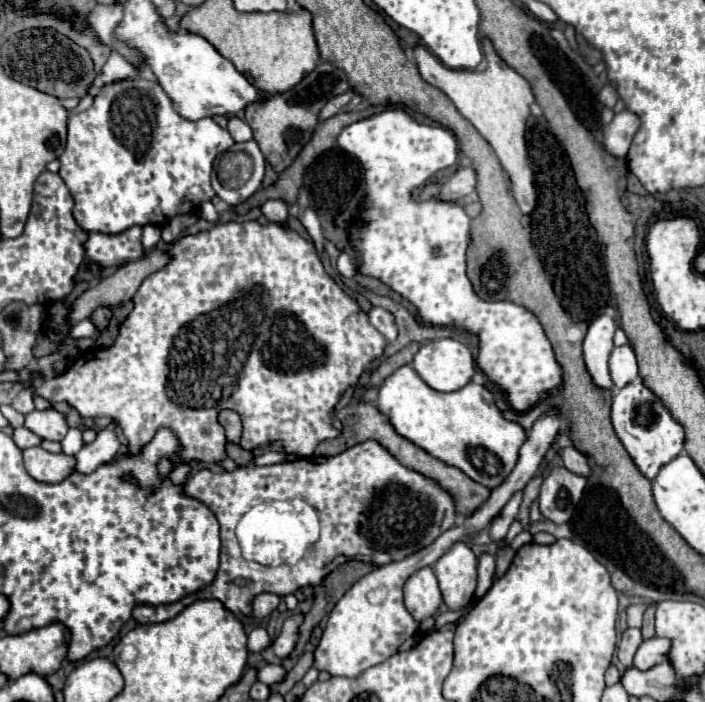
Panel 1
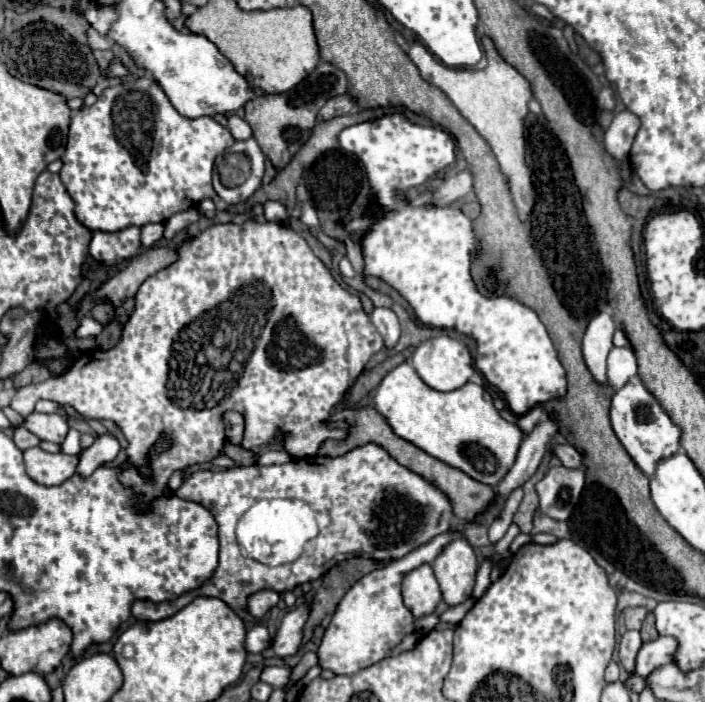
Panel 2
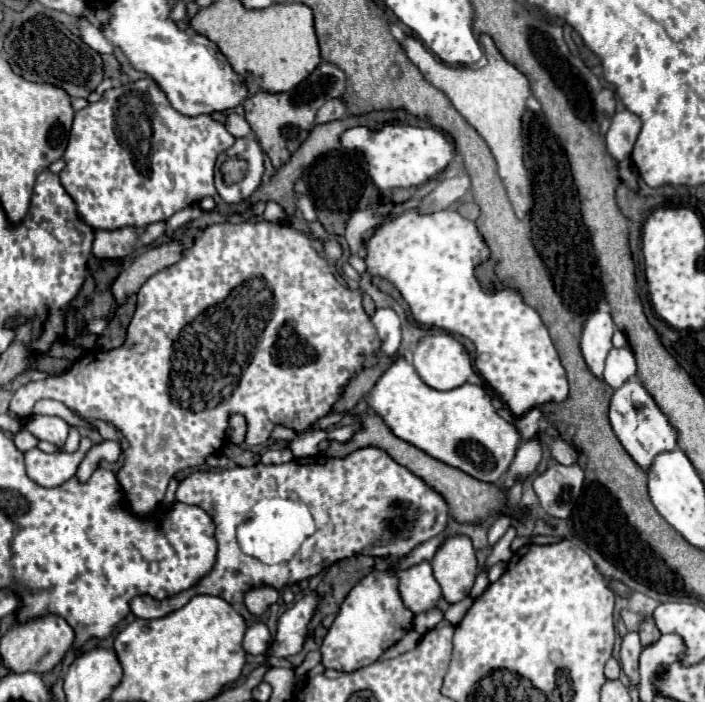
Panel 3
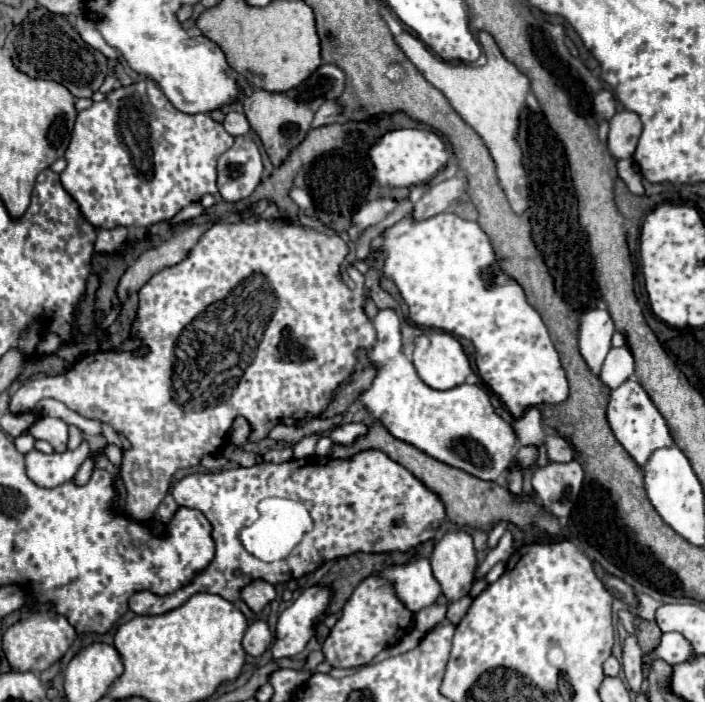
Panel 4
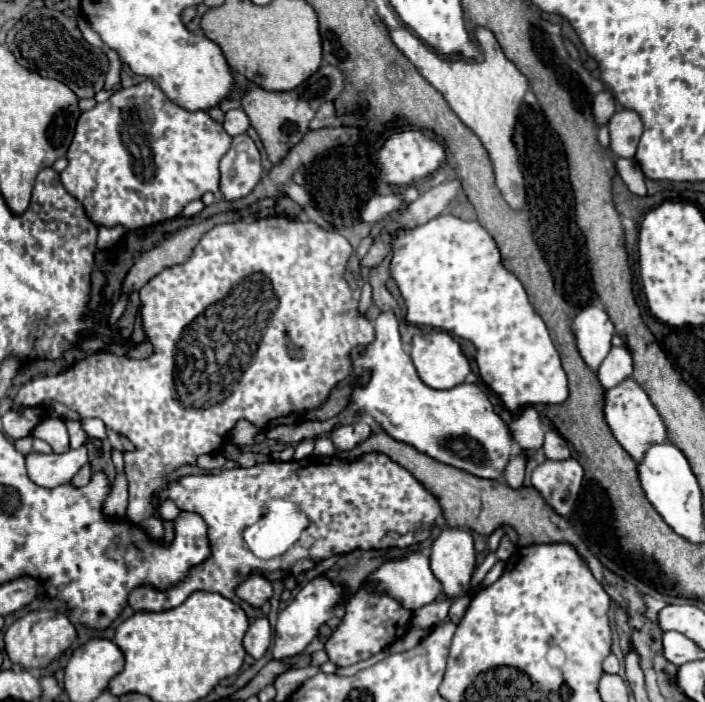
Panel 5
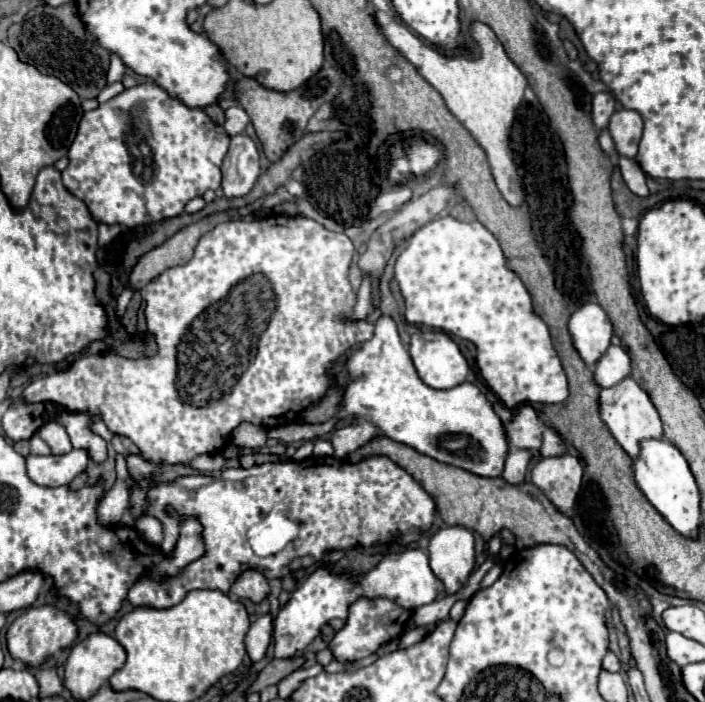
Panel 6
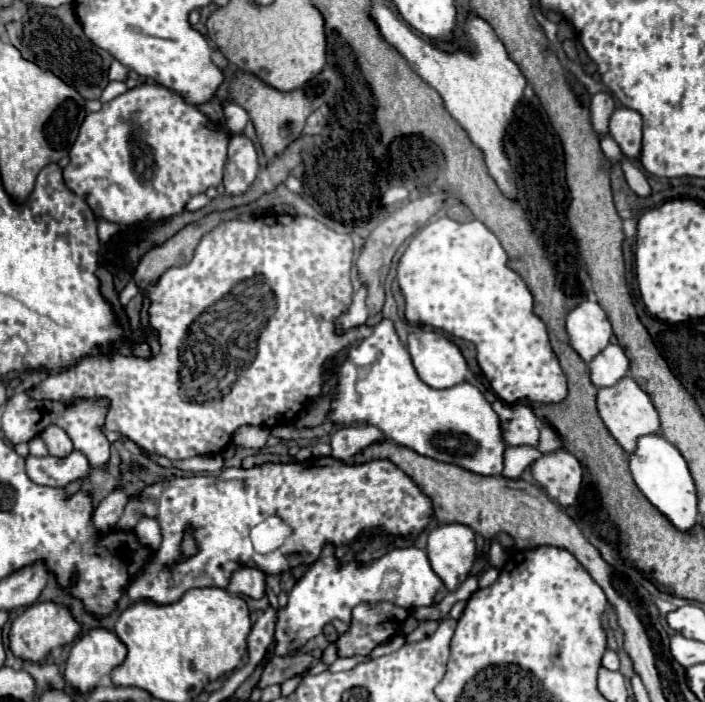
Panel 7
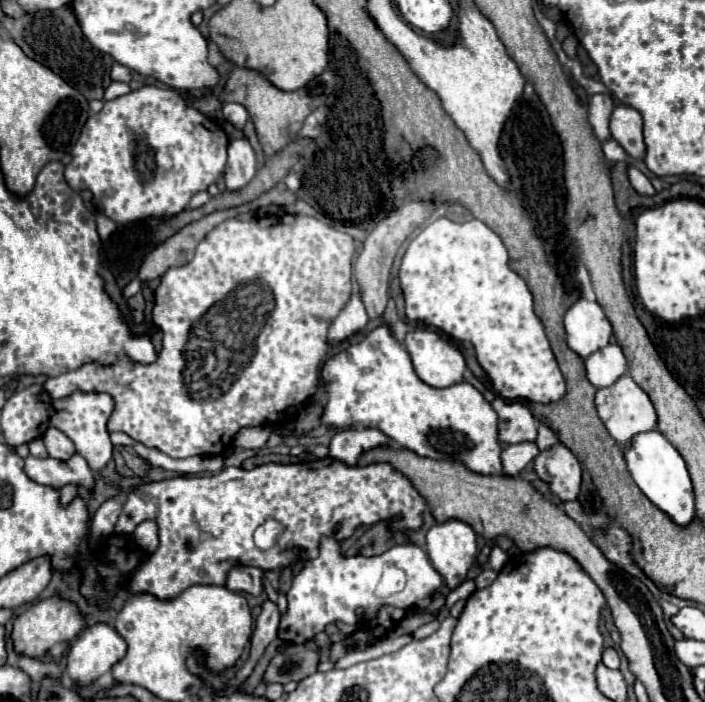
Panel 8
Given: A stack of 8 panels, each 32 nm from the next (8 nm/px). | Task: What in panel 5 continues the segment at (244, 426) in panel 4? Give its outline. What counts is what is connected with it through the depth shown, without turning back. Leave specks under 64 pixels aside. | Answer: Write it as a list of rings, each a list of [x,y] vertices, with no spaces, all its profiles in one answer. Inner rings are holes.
[[[244,419],[239,420],[230,432],[230,441],[240,448],[254,442],[262,442],[264,438],[264,434],[258,434],[256,427]]]

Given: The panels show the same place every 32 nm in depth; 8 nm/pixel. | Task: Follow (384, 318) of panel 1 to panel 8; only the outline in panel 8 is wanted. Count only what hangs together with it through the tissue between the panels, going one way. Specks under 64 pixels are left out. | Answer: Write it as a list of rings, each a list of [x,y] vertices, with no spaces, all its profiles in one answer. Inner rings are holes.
[[[390,324],[374,328],[366,338],[350,348],[334,354],[322,368],[322,378],[328,382],[328,402],[324,408],[322,422],[332,428],[350,428],[356,424],[372,426],[382,430],[396,446],[408,448],[418,456],[434,460],[452,460],[464,464],[468,470],[478,474],[500,474],[502,472],[502,446],[498,440],[498,416],[484,396],[468,382],[460,382],[448,388],[432,388],[424,384],[414,368],[404,346],[394,338]]]

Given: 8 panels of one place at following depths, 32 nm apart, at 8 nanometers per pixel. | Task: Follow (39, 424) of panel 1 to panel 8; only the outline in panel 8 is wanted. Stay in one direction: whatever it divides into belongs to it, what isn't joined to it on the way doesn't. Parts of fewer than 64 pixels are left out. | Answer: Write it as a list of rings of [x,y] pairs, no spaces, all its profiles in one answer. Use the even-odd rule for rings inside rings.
[[[48,428],[42,436],[46,448],[48,448],[48,454],[52,458],[58,458],[58,460],[68,460],[76,450],[74,450],[74,444],[72,440],[68,440],[68,436],[64,436],[64,432],[60,432],[58,428]]]

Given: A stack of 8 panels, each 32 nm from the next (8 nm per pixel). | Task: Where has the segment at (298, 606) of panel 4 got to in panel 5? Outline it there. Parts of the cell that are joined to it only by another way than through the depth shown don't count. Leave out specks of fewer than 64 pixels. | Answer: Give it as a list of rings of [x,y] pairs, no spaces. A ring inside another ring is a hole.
[[[316,578],[316,580],[308,582],[298,592],[298,596],[278,616],[276,638],[274,638],[274,648],[272,648],[274,658],[282,660],[282,658],[290,658],[290,656],[300,654],[310,644],[310,640],[318,634],[318,628],[328,618],[332,618],[332,616],[338,616],[338,618],[344,616],[344,606],[338,606],[340,598],[342,598],[342,586],[332,584],[326,578]]]

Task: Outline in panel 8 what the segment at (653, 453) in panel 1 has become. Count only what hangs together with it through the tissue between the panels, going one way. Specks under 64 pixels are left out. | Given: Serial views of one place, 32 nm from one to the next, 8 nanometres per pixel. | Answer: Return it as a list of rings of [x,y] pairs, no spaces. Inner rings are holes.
[[[624,374],[616,384],[608,388],[600,388],[596,392],[596,410],[604,426],[608,428],[608,432],[618,444],[628,444],[628,440],[632,440],[636,432],[650,432],[652,428],[658,426],[658,416],[648,394],[628,374]]]

